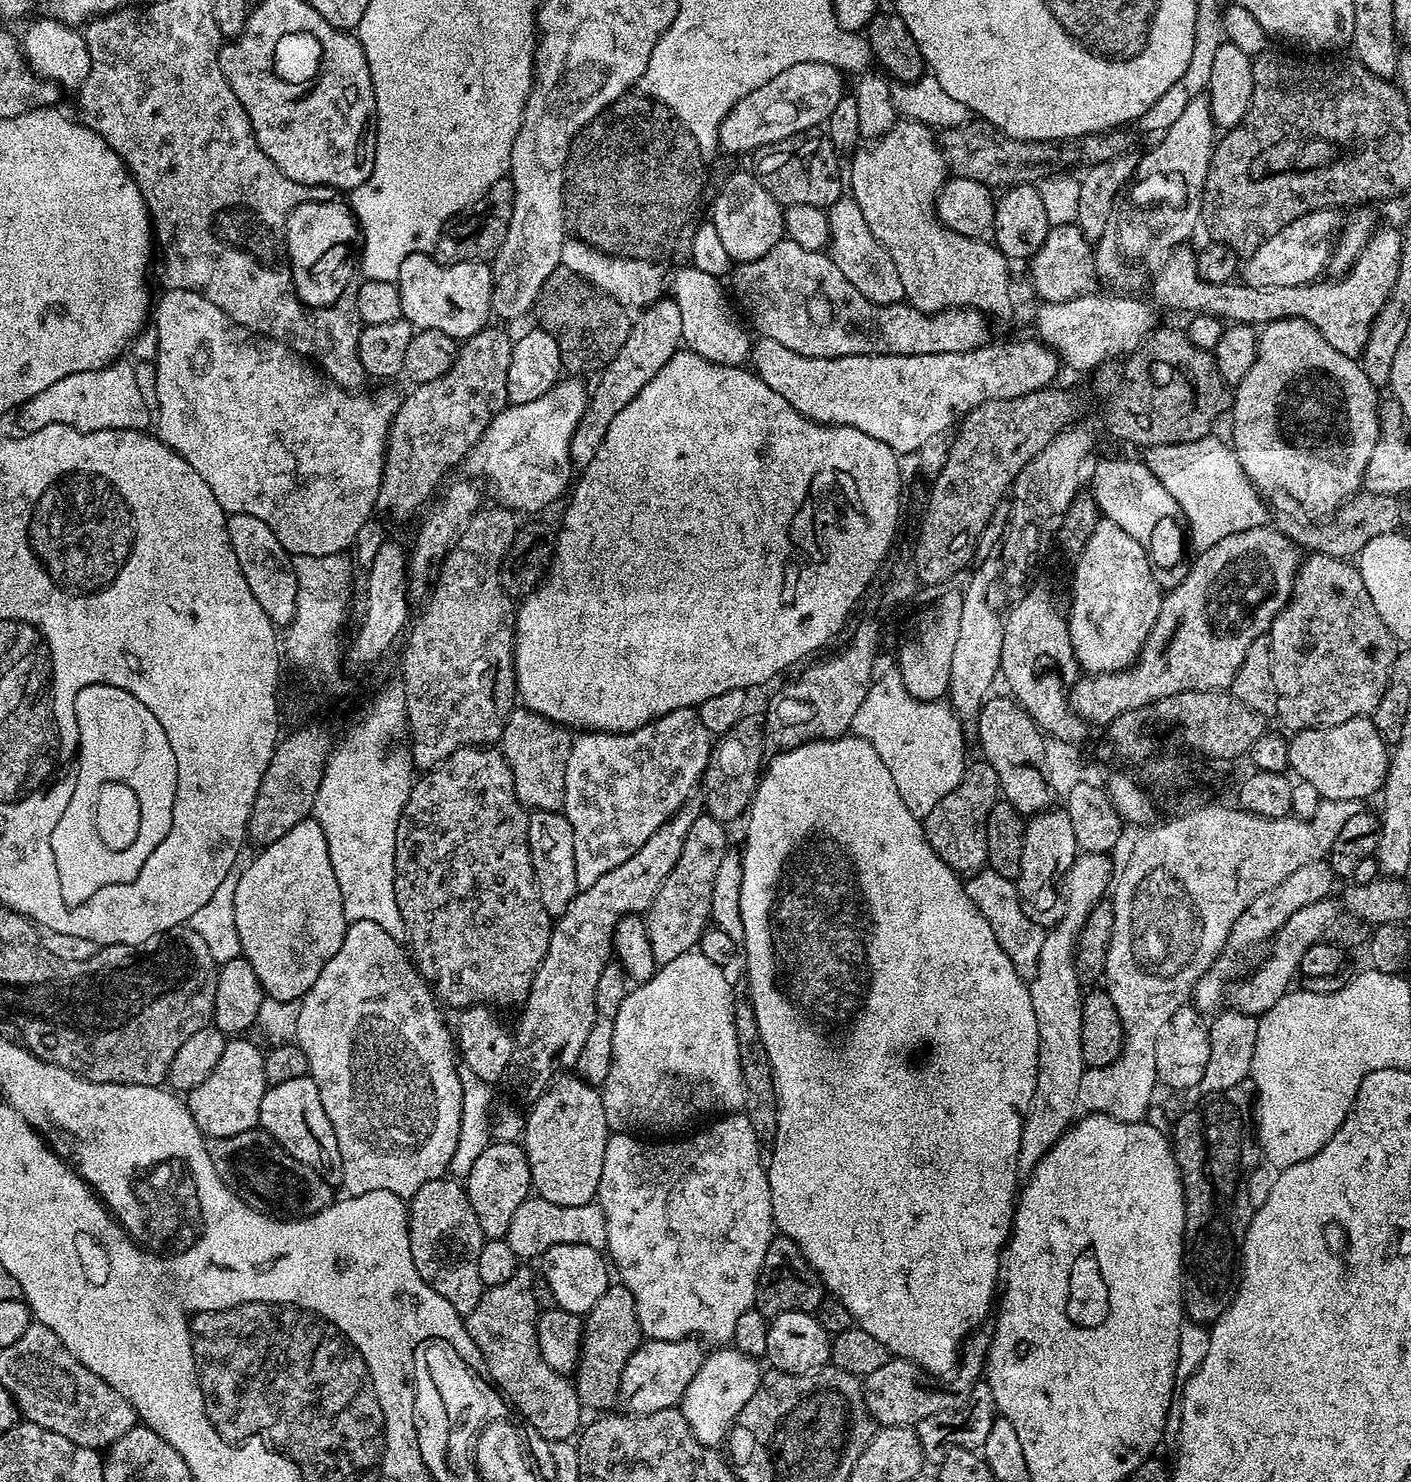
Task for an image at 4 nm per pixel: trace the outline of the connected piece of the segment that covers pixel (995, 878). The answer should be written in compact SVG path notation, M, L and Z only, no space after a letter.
M989 868L980 871L978 875L969 877L965 881L967 897L970 898L998 939L998 944L1006 952L1014 968L1018 970L1020 977L1030 982L1037 974L1037 960L1039 951L1042 950L1042 942L1045 940L1045 929L1036 922L1030 921L1026 914L1022 914L1020 896L1017 894L1016 883L1006 879Z

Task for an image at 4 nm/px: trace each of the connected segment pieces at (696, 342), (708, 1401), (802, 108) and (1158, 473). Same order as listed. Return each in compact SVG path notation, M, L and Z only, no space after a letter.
M685 266L672 280L672 299L682 317L683 343L689 351L718 365L740 366L749 359L752 340L748 338L733 301L728 294L726 296L720 284L717 277Z
M720 1346L705 1355L704 1365L694 1374L690 1386L686 1386L686 1394L678 1405L698 1442L719 1449L727 1441L742 1406L754 1398L754 1390L760 1385L762 1368L756 1364L757 1357L747 1356L735 1346Z
M800 62L790 70L782 70L778 78L770 78L766 86L758 86L729 110L720 124L719 147L728 152L764 150L780 140L819 129L816 127L827 121L830 110L846 94L844 79L841 69L822 62Z
M1215 435L1194 442L1147 449L1142 459L1148 469L1178 502L1186 521L1186 536L1197 553L1210 550L1214 542L1230 538L1242 530L1263 528L1269 523L1265 497L1257 492L1252 480L1242 470L1236 453Z

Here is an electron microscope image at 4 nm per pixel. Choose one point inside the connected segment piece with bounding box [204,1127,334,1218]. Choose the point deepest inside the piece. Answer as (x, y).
(254, 1164)

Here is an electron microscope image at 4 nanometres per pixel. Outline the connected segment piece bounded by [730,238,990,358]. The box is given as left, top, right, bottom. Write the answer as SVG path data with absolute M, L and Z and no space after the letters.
M782 239L762 257L737 265L730 276L732 294L759 335L781 342L786 349L804 357L844 356L917 356L918 354L960 353L983 347L989 341L989 319L976 309L948 308L946 311L926 313L912 305L876 304L863 298L842 272L831 255L823 251L805 250L790 239Z

